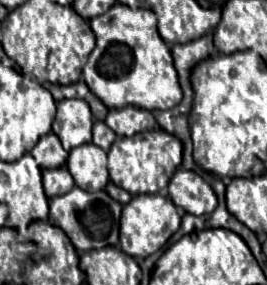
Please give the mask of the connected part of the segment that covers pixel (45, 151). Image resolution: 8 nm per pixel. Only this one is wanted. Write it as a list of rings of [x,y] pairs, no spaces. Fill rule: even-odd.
[[[49,132],[47,136],[43,136],[37,146],[31,150],[33,158],[37,160],[37,164],[41,168],[59,168],[59,166],[65,166],[67,162],[67,156],[69,152],[61,146],[61,140]]]

